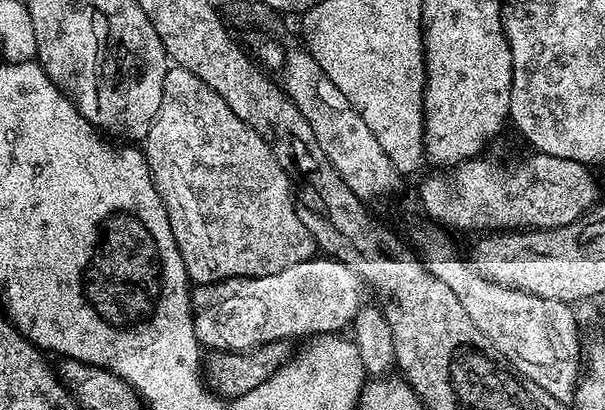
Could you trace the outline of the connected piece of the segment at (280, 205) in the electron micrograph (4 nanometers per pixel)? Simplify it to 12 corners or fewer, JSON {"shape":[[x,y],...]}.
{"shape":[[175,65],[142,159],[193,284],[317,254],[294,179]]}

